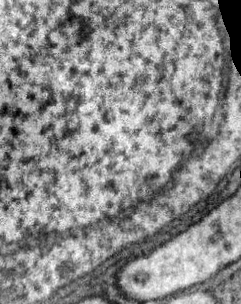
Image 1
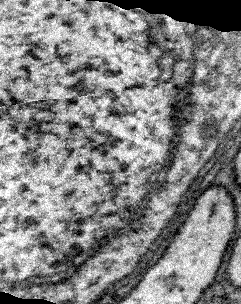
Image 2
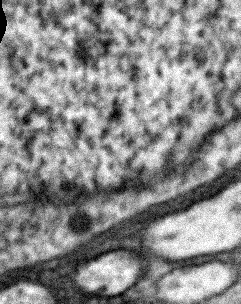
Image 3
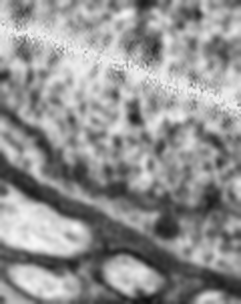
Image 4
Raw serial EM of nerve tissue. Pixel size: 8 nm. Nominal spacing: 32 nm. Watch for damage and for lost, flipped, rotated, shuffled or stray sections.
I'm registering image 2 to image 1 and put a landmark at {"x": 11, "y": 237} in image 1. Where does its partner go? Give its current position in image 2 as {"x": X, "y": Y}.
{"x": 151, "y": 78}

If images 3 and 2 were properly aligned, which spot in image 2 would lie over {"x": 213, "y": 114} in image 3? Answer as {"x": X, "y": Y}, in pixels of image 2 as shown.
{"x": 81, "y": 244}

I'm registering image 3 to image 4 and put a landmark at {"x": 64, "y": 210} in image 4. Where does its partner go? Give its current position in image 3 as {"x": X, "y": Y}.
{"x": 183, "y": 208}

